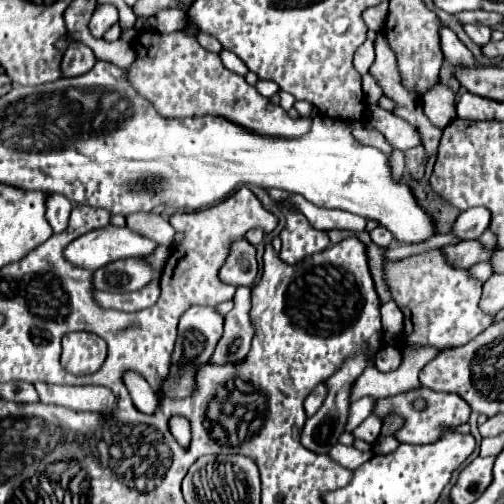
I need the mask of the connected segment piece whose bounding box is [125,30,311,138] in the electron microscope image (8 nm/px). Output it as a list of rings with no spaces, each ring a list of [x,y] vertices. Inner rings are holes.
[[[143,30],[131,40],[135,48],[135,60],[125,70],[131,86],[149,100],[161,116],[185,118],[197,114],[225,116],[257,134],[269,136],[301,136],[309,132],[311,118],[293,120],[281,106],[273,106],[261,96],[255,86],[247,84],[243,76],[223,66],[221,56],[205,50],[197,38],[189,32],[177,30],[163,34],[157,30]]]

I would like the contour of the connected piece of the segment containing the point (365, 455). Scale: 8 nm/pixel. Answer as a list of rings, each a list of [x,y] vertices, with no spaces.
[[[335,444],[335,446],[329,450],[329,456],[331,456],[333,462],[341,464],[343,468],[353,470],[353,468],[361,466],[365,460],[369,460],[369,458],[371,458],[371,452],[359,452],[359,450],[353,448],[353,446]]]

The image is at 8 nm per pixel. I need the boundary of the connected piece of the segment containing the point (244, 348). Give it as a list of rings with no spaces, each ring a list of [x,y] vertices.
[[[239,286],[233,296],[233,310],[225,314],[225,330],[211,356],[213,364],[231,364],[245,358],[253,338],[253,328],[249,322],[249,294],[251,290]]]

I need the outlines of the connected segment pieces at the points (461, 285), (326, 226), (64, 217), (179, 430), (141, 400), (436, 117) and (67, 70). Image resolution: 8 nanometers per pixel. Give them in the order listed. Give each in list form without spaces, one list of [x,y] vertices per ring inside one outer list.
[[[429,250],[425,254],[387,264],[385,278],[391,286],[393,300],[405,314],[401,344],[439,348],[463,346],[493,322],[493,316],[483,314],[479,308],[481,282],[473,280],[467,270],[447,266],[439,250]]]
[[[265,189],[275,201],[291,200],[295,206],[305,214],[309,224],[317,230],[333,230],[333,228],[345,228],[353,232],[363,232],[367,220],[363,216],[353,216],[345,210],[325,210],[309,204],[303,196],[279,189]]]
[[[51,194],[47,198],[47,222],[51,224],[53,232],[63,232],[69,222],[69,214],[73,210],[73,204],[61,196],[61,194]]]
[[[173,416],[171,418],[171,434],[173,434],[173,438],[177,440],[177,444],[181,448],[187,448],[189,446],[191,430],[189,430],[189,422],[183,416]]]
[[[127,372],[123,376],[123,380],[125,380],[125,386],[129,388],[133,404],[139,408],[139,411],[145,414],[153,414],[160,400],[157,392],[151,390],[151,386],[145,382],[145,378],[135,374],[135,372]]]
[[[438,82],[423,96],[425,116],[437,124],[437,128],[445,128],[456,114],[456,93],[447,85]]]
[[[71,42],[67,52],[63,54],[61,72],[63,72],[63,76],[79,76],[79,74],[89,72],[89,68],[93,68],[93,64],[95,64],[93,50],[81,42]]]

